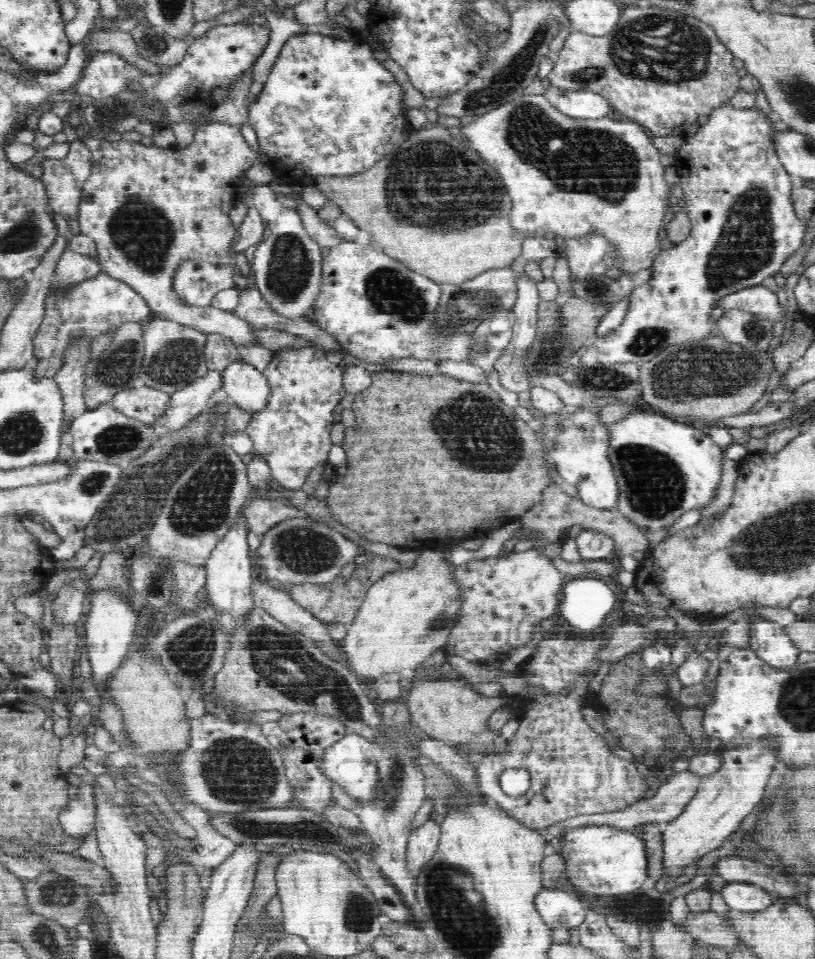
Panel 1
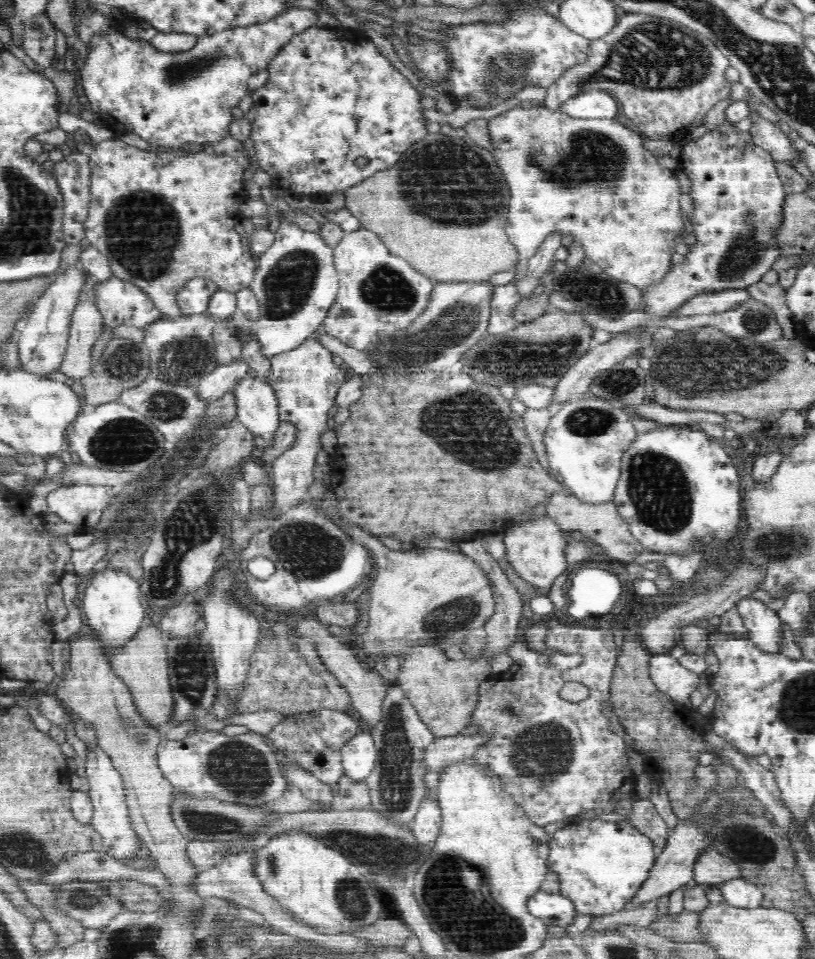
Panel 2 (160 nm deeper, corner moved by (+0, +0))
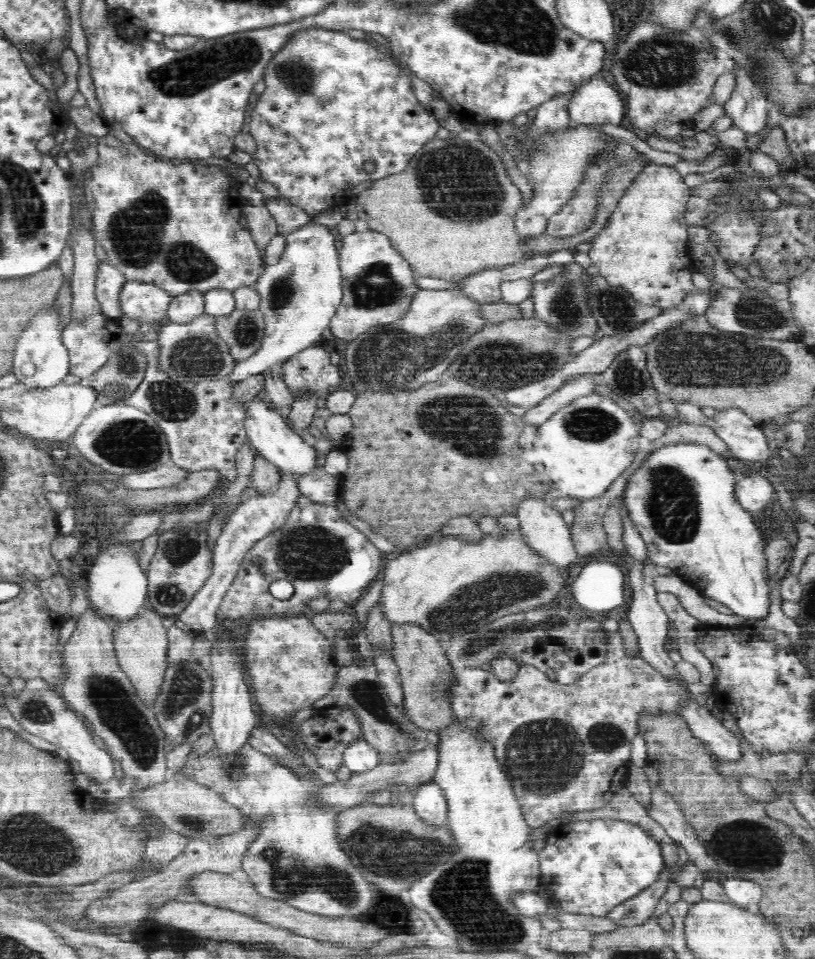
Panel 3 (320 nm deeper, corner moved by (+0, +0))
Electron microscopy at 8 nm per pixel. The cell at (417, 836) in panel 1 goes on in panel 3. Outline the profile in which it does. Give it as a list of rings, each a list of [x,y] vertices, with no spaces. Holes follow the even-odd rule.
[[[433,780],[415,787],[412,806],[418,813],[418,817],[430,827],[441,827],[447,824],[446,797]]]

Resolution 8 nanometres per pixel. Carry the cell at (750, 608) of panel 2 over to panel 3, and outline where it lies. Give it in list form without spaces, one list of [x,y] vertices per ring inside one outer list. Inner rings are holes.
[[[692,442],[676,443],[676,446],[660,448],[640,470],[634,471],[625,488],[626,509],[654,564],[668,566],[674,574],[688,578],[704,598],[722,602],[734,614],[746,617],[752,623],[763,623],[770,608],[772,581],[766,573],[764,548],[767,543],[761,528],[754,524],[755,518],[734,497],[738,479],[732,466],[710,448]]]

